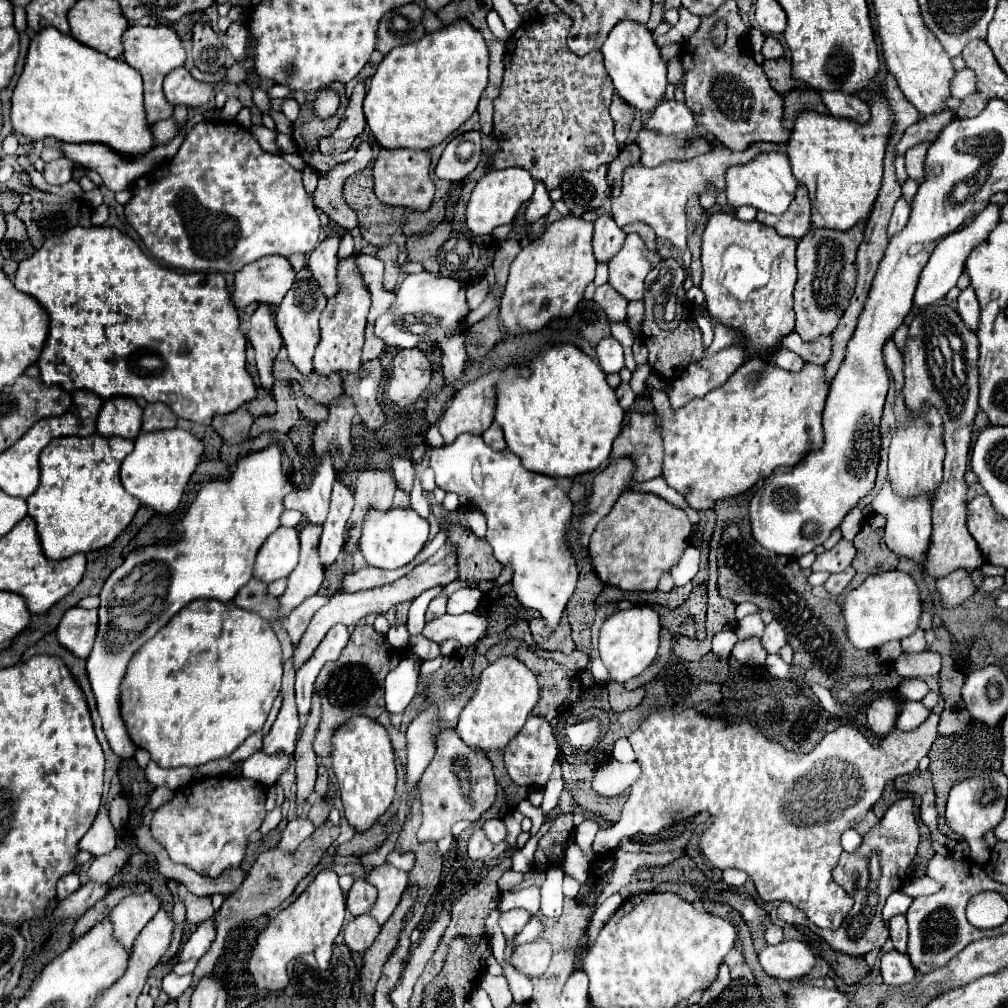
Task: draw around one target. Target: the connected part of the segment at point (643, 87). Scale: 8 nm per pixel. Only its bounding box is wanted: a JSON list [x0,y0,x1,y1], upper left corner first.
[600,21,668,113]

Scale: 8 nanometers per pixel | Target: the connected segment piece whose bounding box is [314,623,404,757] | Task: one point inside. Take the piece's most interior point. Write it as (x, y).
(354, 685)

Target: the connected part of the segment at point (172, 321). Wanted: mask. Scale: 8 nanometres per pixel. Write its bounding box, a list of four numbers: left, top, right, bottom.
[14,227,256,423]

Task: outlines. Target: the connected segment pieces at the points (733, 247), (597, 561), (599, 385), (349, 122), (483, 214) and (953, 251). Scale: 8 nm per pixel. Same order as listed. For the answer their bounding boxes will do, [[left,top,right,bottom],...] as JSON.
[[700,211,798,357],[588,491,692,591],[494,343,624,477],[320,83,366,157],[466,167,536,235],[914,203,1002,307]]

